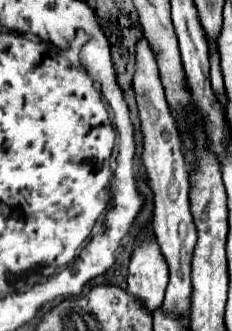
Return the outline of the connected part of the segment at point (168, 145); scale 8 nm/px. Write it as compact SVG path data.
M145 37L137 41L137 57L135 57L135 77L133 77L133 91L139 107L141 119L141 133L143 133L143 163L147 167L149 185L155 195L155 219L153 227L157 233L157 241L169 265L169 285L165 293L165 311L183 313L191 305L191 255L197 243L197 231L189 213L189 183L187 183L187 167L183 157L183 145L173 125L173 117L169 113L163 85L159 79L157 61L153 59L153 51Z

